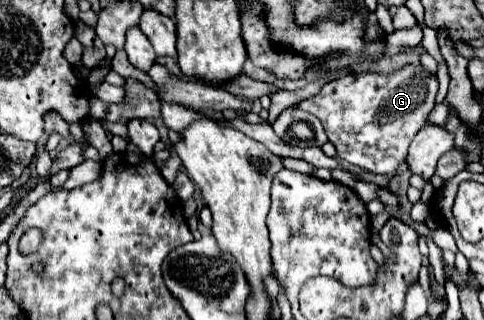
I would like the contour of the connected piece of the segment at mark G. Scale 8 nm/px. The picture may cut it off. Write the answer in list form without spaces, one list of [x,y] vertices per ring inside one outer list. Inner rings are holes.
[[[406,65],[392,77],[376,73],[340,77],[326,83],[318,95],[298,103],[298,107],[322,121],[340,159],[370,173],[388,175],[396,173],[406,161],[412,137],[426,125],[430,109],[436,105],[436,93],[438,79],[434,75],[422,65]]]

